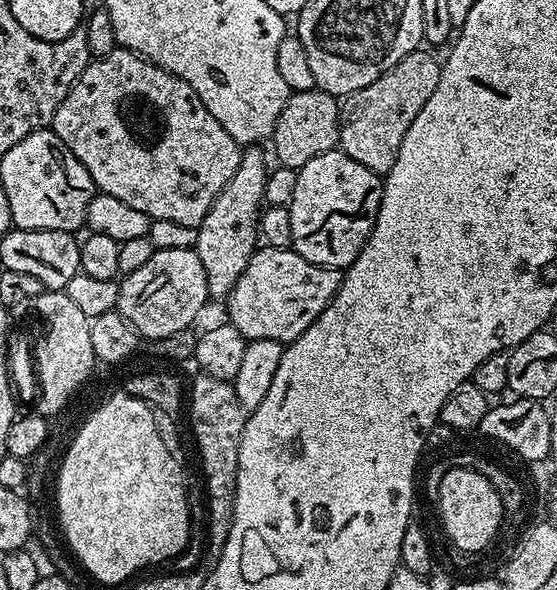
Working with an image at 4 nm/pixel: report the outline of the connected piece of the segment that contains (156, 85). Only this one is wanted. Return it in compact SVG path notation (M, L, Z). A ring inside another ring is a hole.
M120 46L111 54L90 59L59 110L55 110L51 130L83 162L83 170L91 174L97 192L127 202L127 206L147 214L150 221L179 222L192 228L203 222L223 186L239 170L243 151L183 78Z

